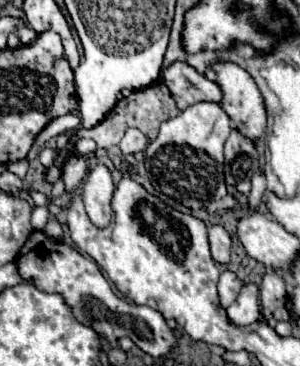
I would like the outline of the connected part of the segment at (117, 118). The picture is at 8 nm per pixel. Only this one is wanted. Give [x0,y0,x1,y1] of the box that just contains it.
[78,81,180,149]

